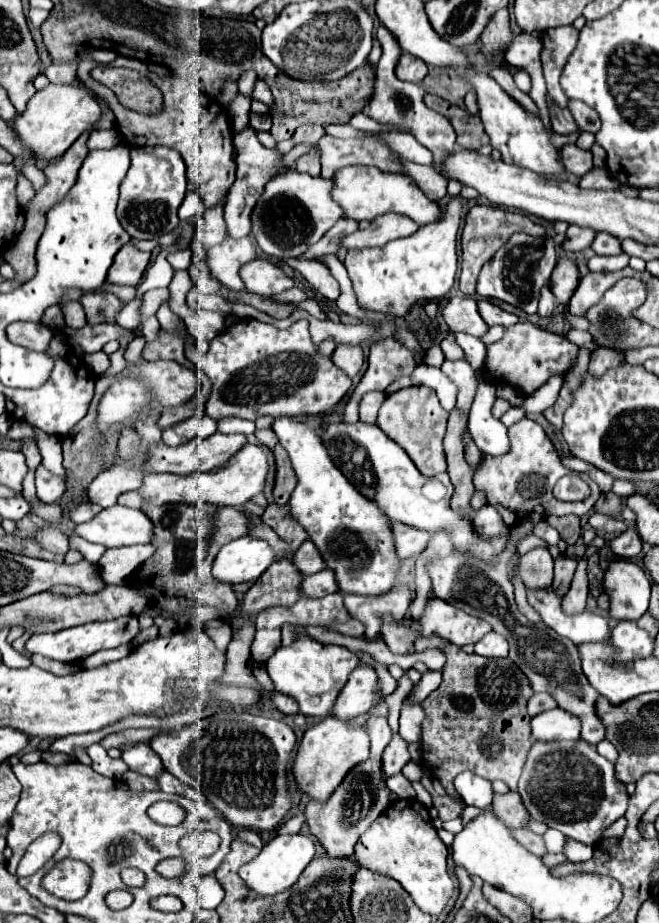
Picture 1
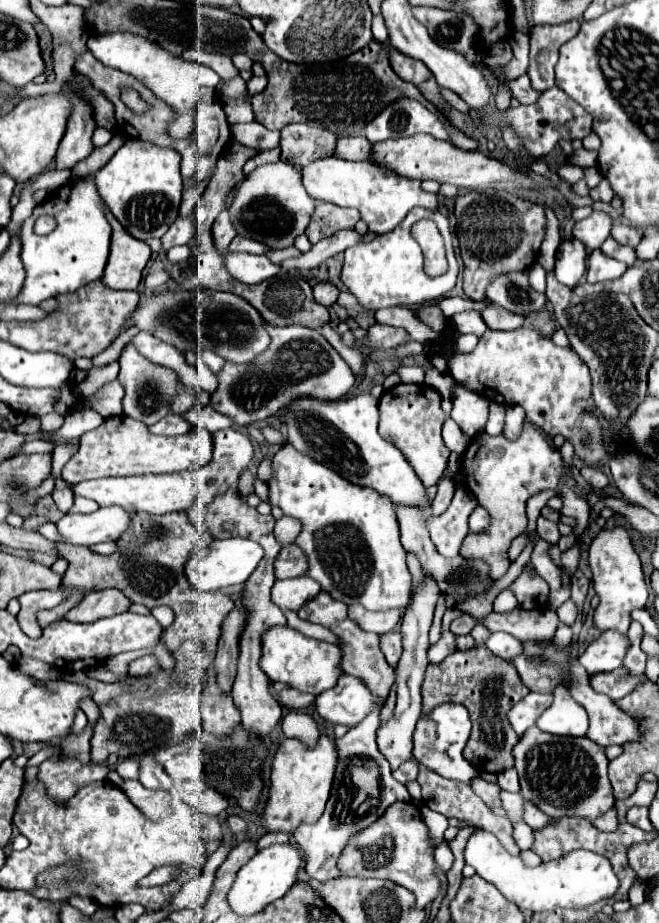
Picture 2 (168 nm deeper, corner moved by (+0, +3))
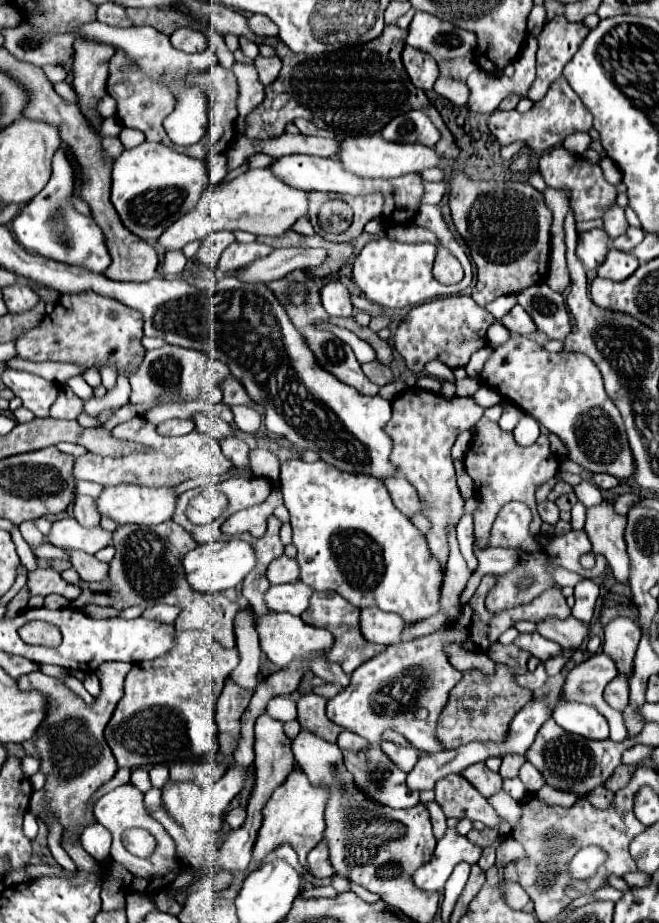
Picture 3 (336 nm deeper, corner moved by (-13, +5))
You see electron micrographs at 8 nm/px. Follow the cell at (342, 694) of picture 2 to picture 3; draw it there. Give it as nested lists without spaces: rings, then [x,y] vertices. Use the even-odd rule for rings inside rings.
[[[484,575],[474,597],[462,607],[458,619],[444,631],[434,631],[424,637],[400,641],[396,645],[386,647],[382,653],[378,653],[378,657],[372,657],[370,661],[362,663],[350,675],[350,685],[328,701],[326,705],[328,719],[340,725],[342,729],[348,729],[368,739],[370,745],[380,745],[382,735],[386,731],[396,731],[404,735],[412,743],[412,747],[420,751],[428,751],[428,753],[444,751],[434,735],[434,727],[438,715],[442,713],[448,701],[448,691],[462,679],[462,671],[450,665],[444,649],[448,645],[460,645],[462,649],[472,649],[468,641],[480,641],[480,651],[486,653],[490,645],[494,645],[506,629],[514,627],[516,621],[540,623],[548,617],[556,617],[556,619],[570,617],[570,607],[566,605],[566,599],[558,587],[544,591],[530,605],[520,605],[492,615],[484,607],[484,597],[494,583],[496,579],[492,575]],[[418,707],[426,707],[430,715],[426,719],[416,719]]]

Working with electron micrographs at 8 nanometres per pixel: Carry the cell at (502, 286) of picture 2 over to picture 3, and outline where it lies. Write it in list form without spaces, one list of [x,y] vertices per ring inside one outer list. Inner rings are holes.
[[[544,281],[524,289],[516,297],[518,297],[518,303],[534,319],[538,329],[548,335],[548,339],[564,341],[566,335],[572,333],[572,323],[570,323],[564,297],[552,291]]]

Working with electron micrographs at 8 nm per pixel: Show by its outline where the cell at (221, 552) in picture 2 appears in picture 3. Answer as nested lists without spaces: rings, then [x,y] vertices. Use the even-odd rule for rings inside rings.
[[[232,539],[232,541],[216,541],[208,545],[198,545],[190,553],[184,555],[182,567],[186,571],[186,581],[194,591],[200,593],[220,593],[230,587],[236,587],[244,581],[244,577],[254,569],[256,565],[256,555],[250,543]]]

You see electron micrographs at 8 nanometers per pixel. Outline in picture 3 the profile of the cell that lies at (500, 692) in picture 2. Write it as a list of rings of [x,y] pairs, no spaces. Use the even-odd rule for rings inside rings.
[[[496,665],[496,675],[466,671],[462,681],[450,691],[446,709],[436,725],[436,737],[444,749],[458,749],[470,741],[502,741],[514,715],[532,699],[532,691],[514,681],[514,673],[506,665]]]

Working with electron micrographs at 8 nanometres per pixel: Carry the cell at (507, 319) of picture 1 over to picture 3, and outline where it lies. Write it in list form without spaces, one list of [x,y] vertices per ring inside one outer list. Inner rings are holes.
[[[516,305],[508,315],[504,315],[502,319],[500,319],[500,323],[506,327],[506,329],[510,329],[510,333],[516,333],[516,335],[530,335],[530,333],[534,333],[538,327],[534,325],[534,321],[532,321],[532,317],[520,307],[520,305]]]

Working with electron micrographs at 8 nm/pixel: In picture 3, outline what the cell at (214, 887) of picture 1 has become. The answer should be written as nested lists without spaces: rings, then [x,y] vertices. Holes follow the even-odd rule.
[[[236,807],[228,813],[224,813],[224,821],[232,827],[232,829],[238,829],[238,825],[242,825],[246,821],[246,809],[244,807]]]

